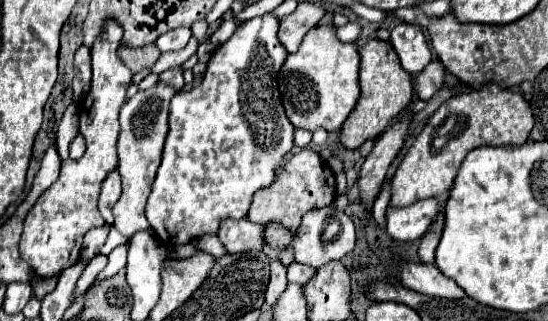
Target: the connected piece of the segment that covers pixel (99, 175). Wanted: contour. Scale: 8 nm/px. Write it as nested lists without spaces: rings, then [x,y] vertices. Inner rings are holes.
[[[106,23],[106,31],[92,45],[92,85],[90,91],[78,103],[80,135],[86,139],[86,153],[74,161],[62,161],[58,181],[46,189],[36,205],[24,219],[24,231],[20,239],[20,255],[40,277],[58,277],[64,269],[80,259],[80,245],[86,231],[104,225],[98,211],[100,185],[110,171],[118,165],[116,141],[118,141],[118,113],[126,101],[126,89],[132,81],[130,69],[118,59],[116,49],[122,39],[118,23]]]

